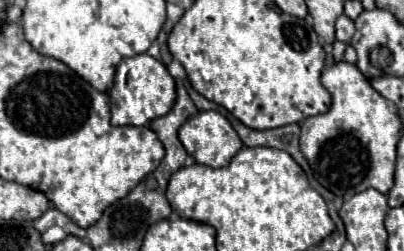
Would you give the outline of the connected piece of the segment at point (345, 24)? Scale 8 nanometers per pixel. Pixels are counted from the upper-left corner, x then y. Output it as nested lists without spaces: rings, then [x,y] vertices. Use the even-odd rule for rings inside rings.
[[[339,16],[337,24],[335,24],[335,38],[341,42],[349,42],[355,34],[355,24],[351,18],[347,16]]]

